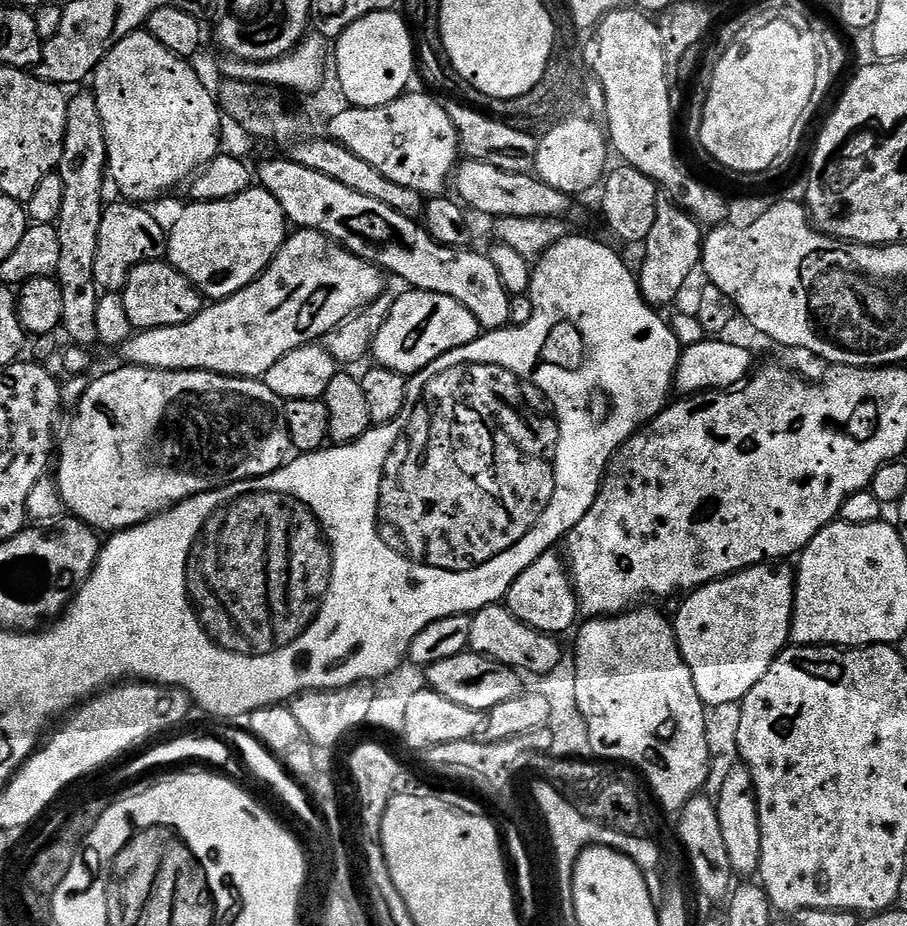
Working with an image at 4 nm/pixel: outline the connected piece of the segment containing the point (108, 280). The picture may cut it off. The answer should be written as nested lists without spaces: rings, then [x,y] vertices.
[[[119,202],[120,204],[109,203],[101,214],[101,228],[98,230],[98,248],[94,259],[94,278],[96,287],[105,293],[123,293],[128,275],[136,269],[139,264],[148,260],[159,260],[167,253],[168,237],[166,228],[159,224],[150,213],[147,207],[136,202]]]

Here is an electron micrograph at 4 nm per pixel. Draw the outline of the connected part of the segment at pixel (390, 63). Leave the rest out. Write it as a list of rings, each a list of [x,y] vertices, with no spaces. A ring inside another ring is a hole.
[[[399,11],[372,12],[354,22],[334,44],[334,72],[340,79],[340,88],[353,108],[386,106],[409,91],[412,67],[417,67],[414,36],[410,24],[399,16]]]

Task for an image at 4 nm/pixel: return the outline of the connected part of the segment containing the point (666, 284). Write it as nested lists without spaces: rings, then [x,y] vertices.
[[[662,196],[658,202],[658,211],[655,215],[653,229],[647,236],[644,243],[644,260],[642,268],[638,270],[638,283],[640,293],[649,305],[655,308],[663,308],[662,306],[672,303],[682,292],[684,286],[691,278],[694,270],[699,269],[701,250],[703,248],[704,230],[699,221],[693,219],[683,208],[669,197]]]

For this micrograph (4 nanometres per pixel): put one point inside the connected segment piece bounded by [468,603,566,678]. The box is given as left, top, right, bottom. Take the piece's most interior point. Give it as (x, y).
(496, 632)

